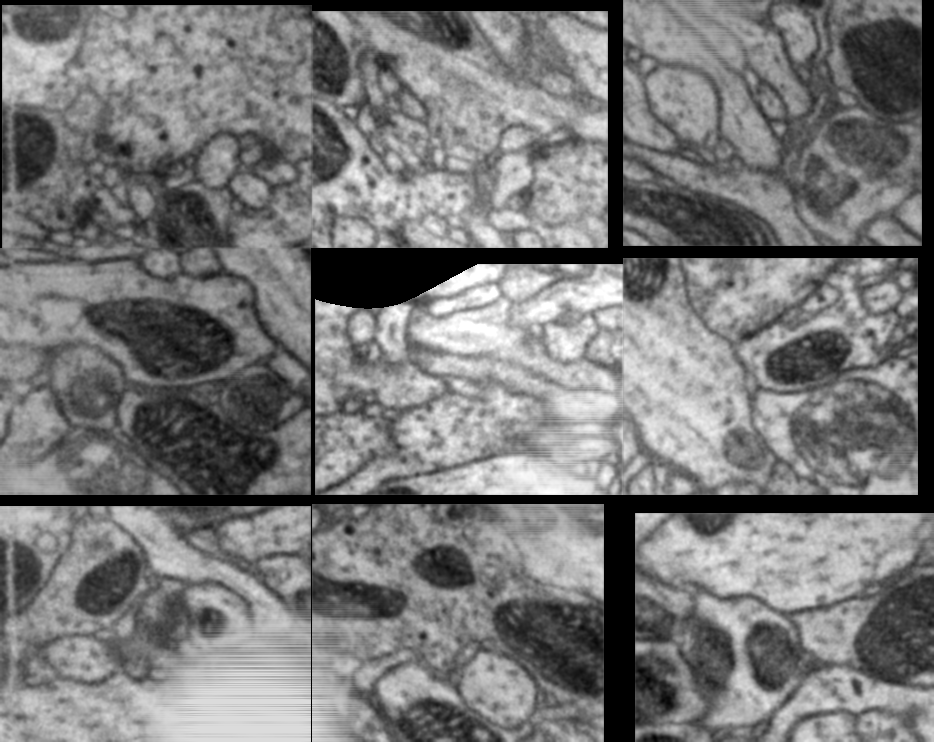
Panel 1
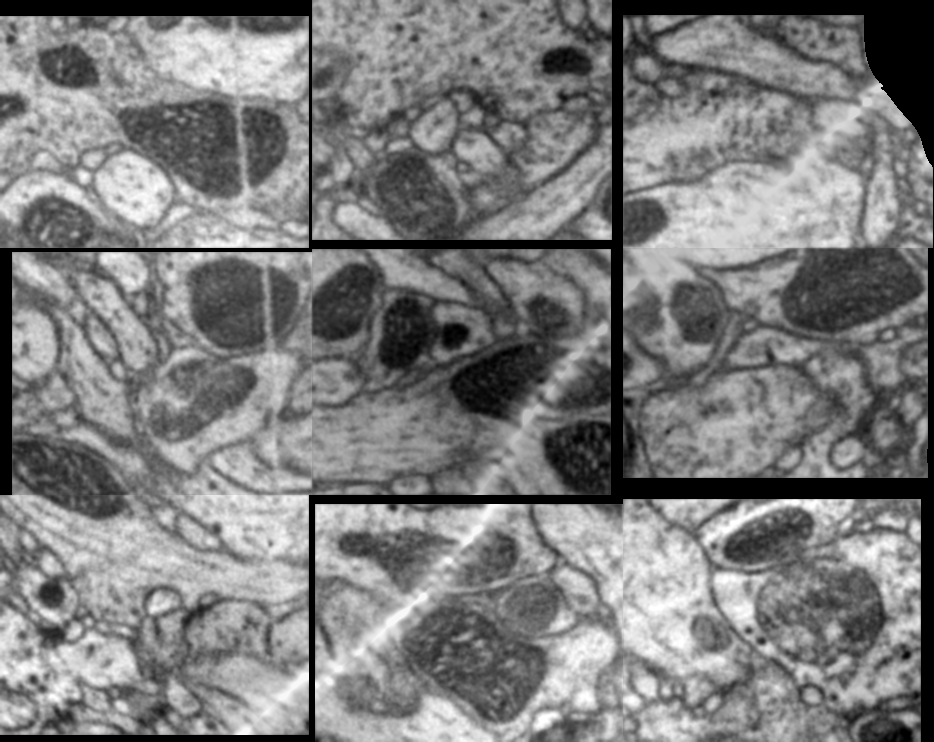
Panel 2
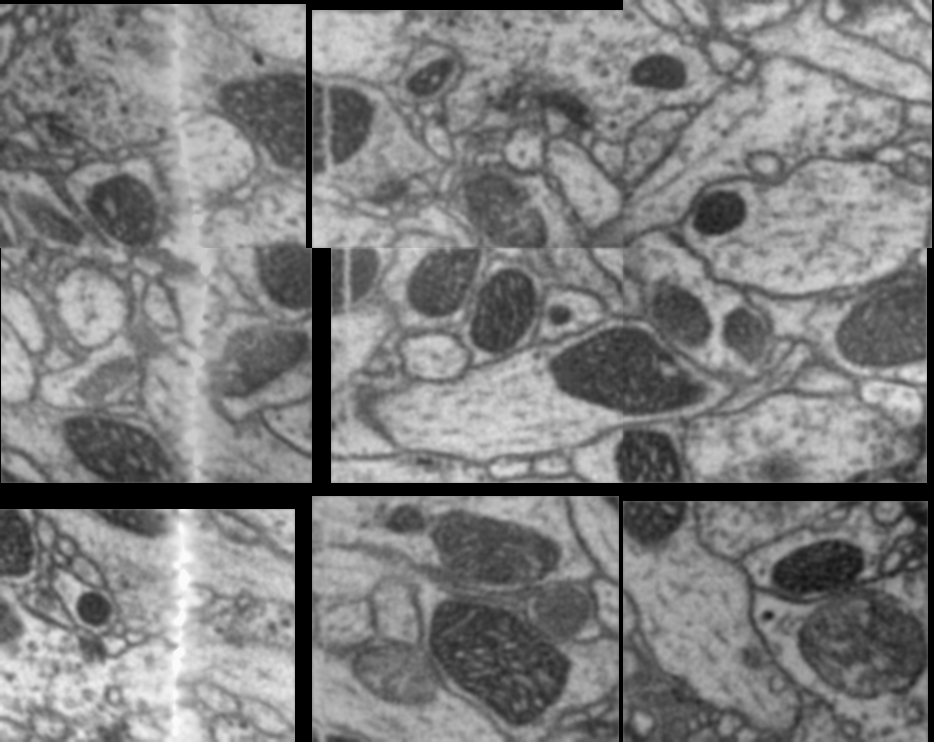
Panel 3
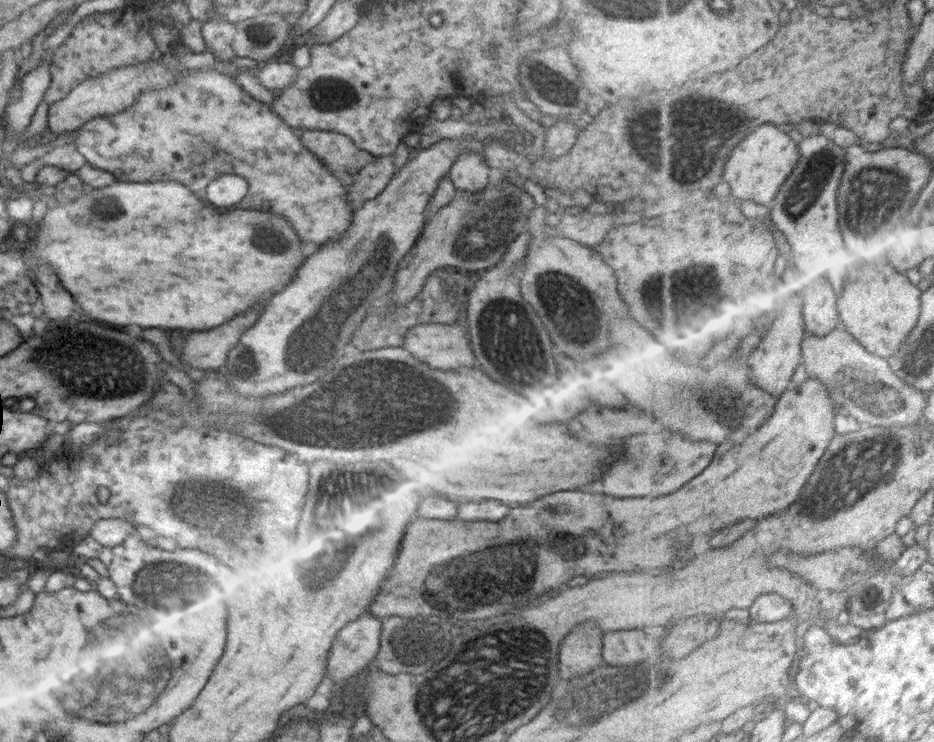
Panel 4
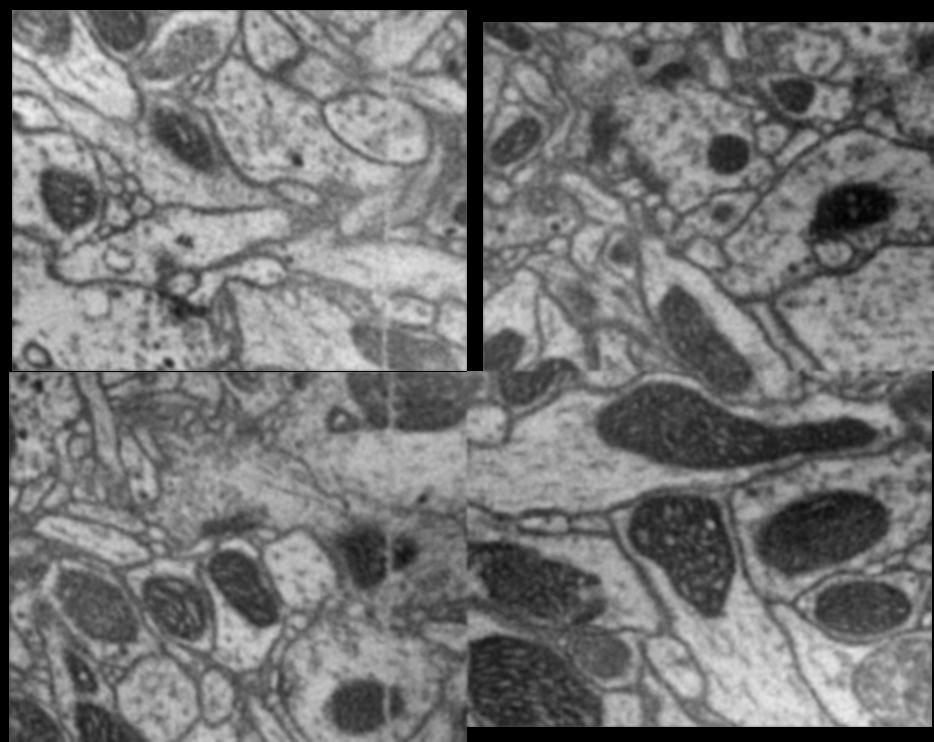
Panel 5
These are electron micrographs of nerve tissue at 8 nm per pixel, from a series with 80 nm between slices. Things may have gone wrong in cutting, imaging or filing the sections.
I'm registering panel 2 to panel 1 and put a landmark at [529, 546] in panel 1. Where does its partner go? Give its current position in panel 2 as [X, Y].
[153, 43]

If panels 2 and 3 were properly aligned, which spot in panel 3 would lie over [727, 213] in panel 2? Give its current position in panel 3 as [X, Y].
[801, 207]

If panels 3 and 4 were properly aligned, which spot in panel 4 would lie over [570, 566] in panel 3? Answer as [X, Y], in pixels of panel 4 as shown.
[404, 597]

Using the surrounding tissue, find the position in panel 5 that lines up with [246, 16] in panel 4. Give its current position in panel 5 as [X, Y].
[815, 76]

